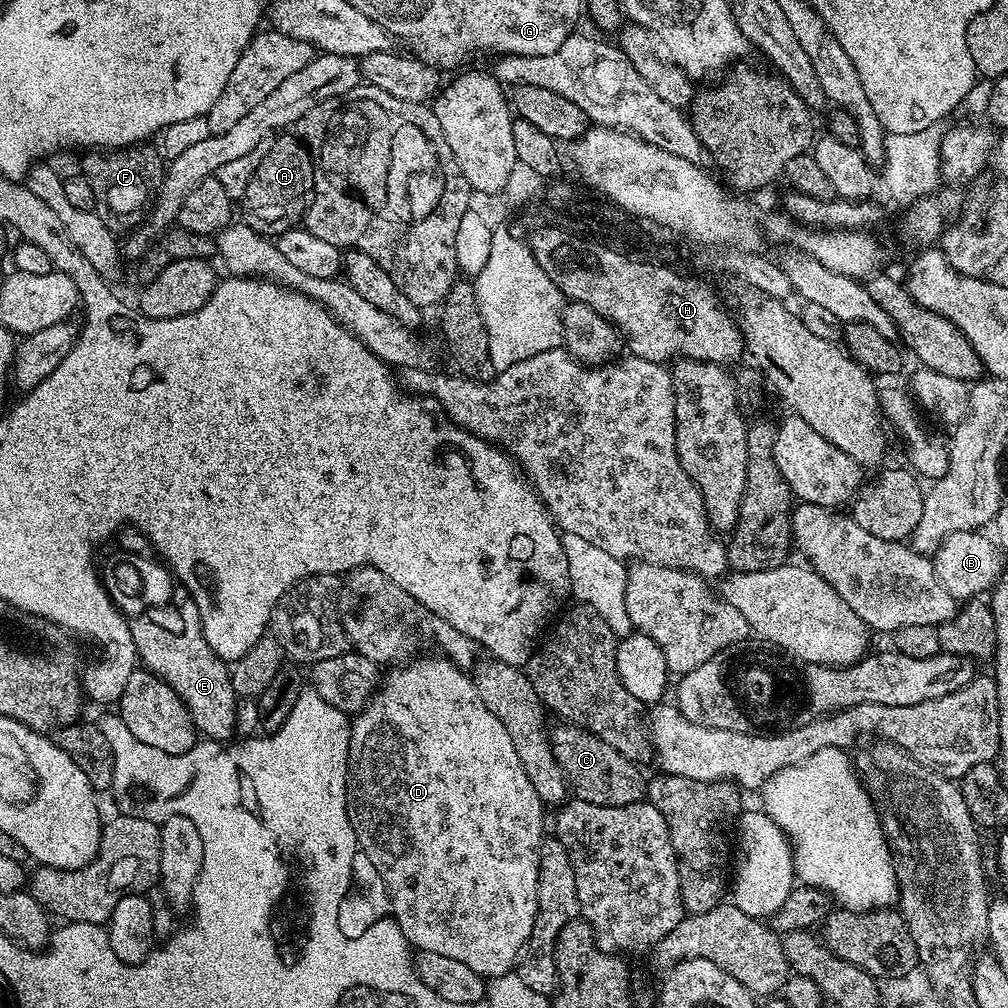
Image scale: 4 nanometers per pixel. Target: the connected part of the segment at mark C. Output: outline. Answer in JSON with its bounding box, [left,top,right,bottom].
[550,722,646,806]

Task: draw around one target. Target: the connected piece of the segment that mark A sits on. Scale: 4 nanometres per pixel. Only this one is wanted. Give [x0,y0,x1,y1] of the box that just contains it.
[238,134,316,238]

